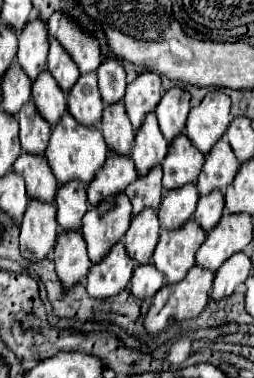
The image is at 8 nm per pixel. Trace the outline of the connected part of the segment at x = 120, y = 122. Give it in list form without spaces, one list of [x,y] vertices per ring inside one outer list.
[[[123,101],[105,105],[101,131],[103,131],[105,143],[111,151],[117,151],[121,155],[129,155],[135,133],[133,133],[131,121],[127,119],[127,111],[125,111]]]

